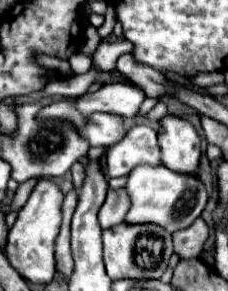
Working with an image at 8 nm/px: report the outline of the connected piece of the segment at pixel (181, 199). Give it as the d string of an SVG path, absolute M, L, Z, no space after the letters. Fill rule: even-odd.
M139 165L137 169L133 169L133 173L127 179L125 191L131 201L131 207L125 215L125 223L129 225L153 223L163 227L169 233L189 227L201 215L207 203L207 191L199 177L181 177L179 173L173 173L163 165L157 165L157 167Z

